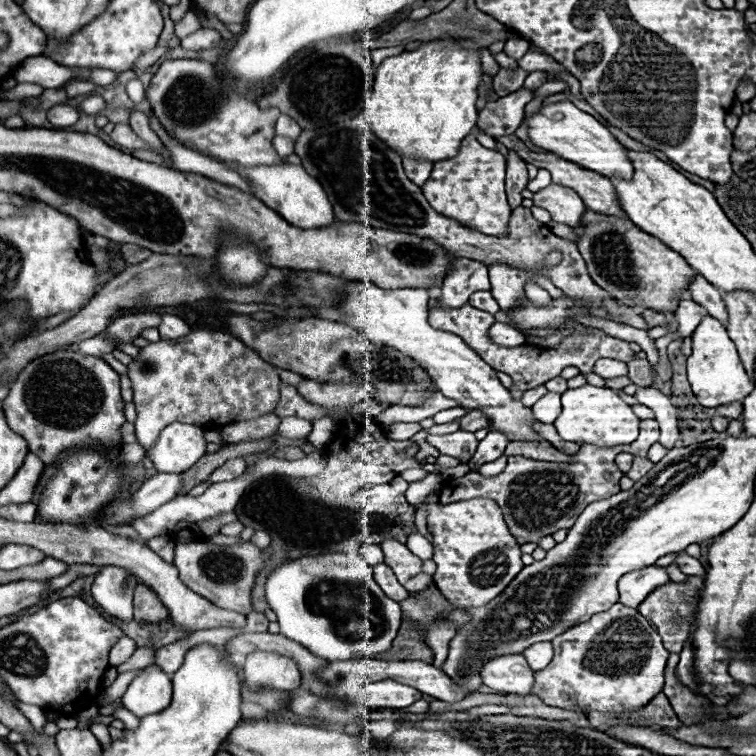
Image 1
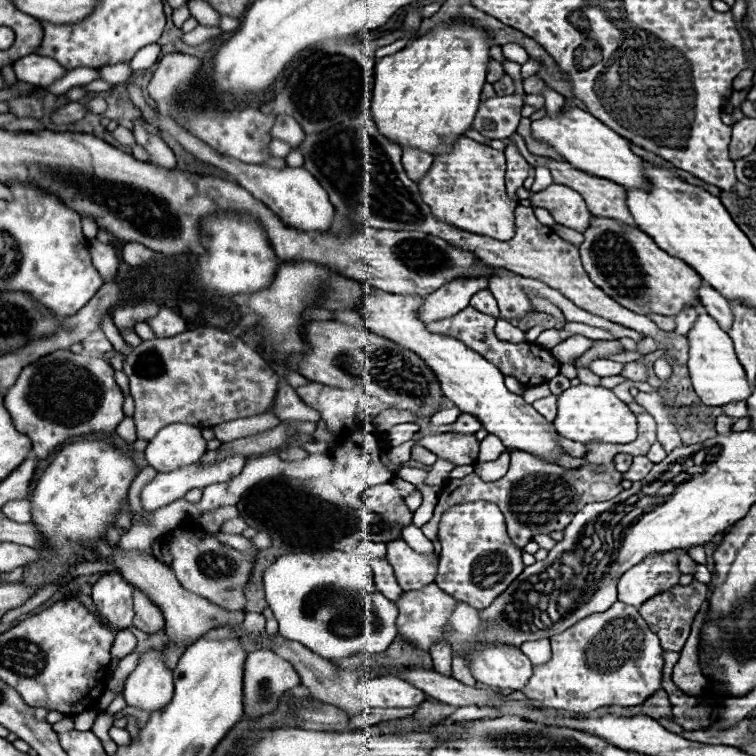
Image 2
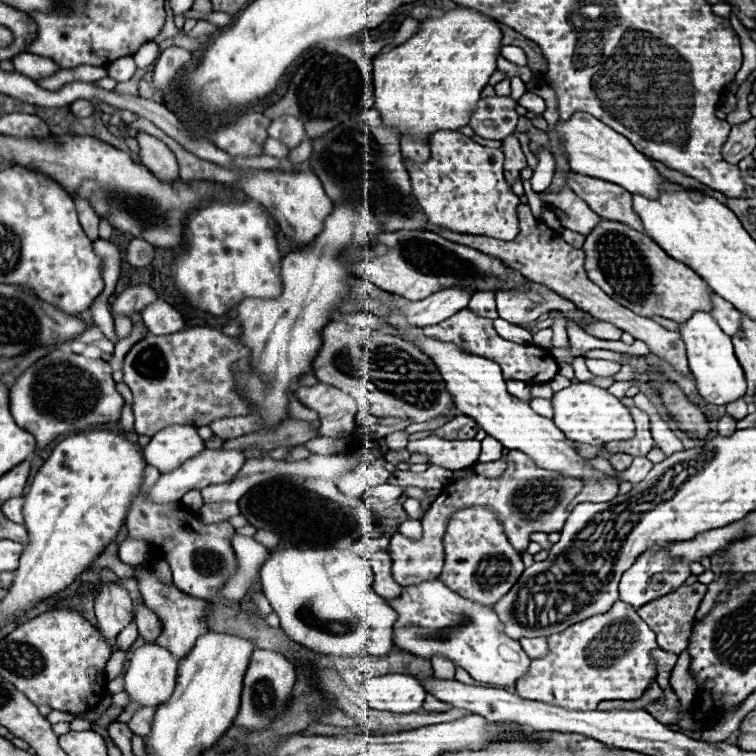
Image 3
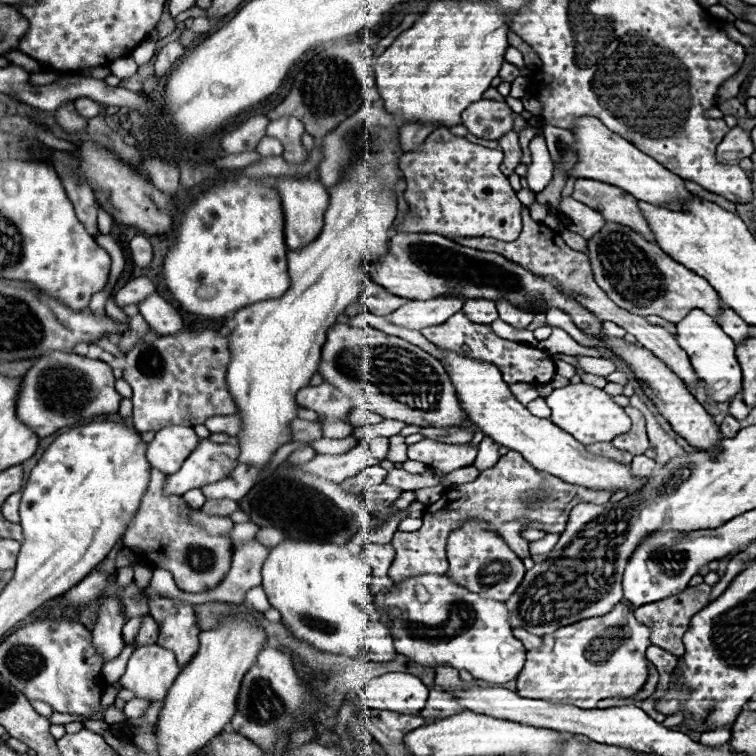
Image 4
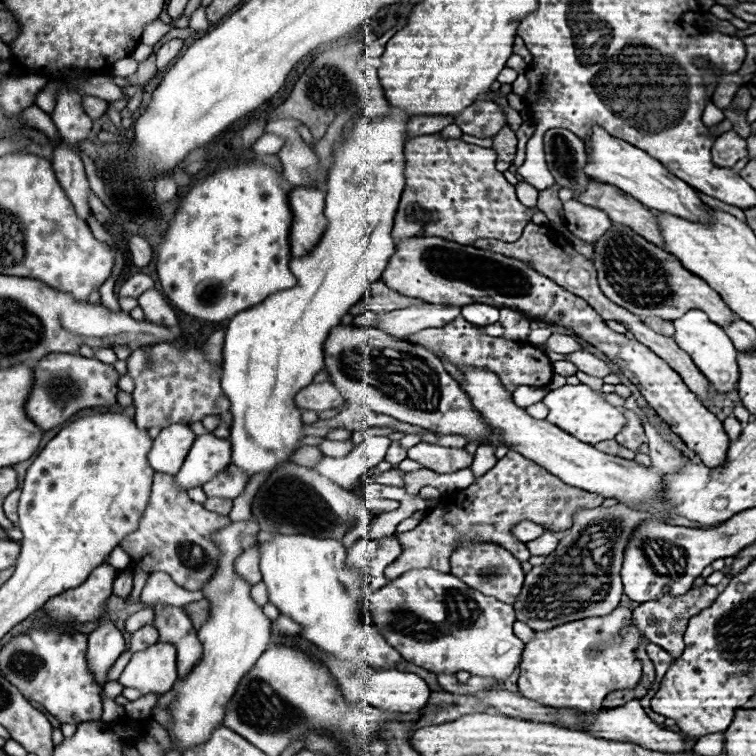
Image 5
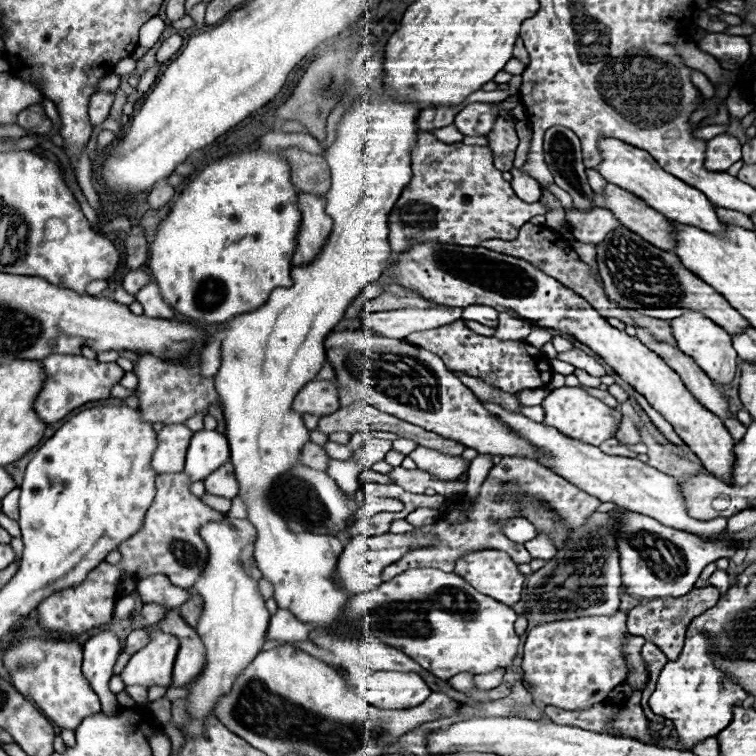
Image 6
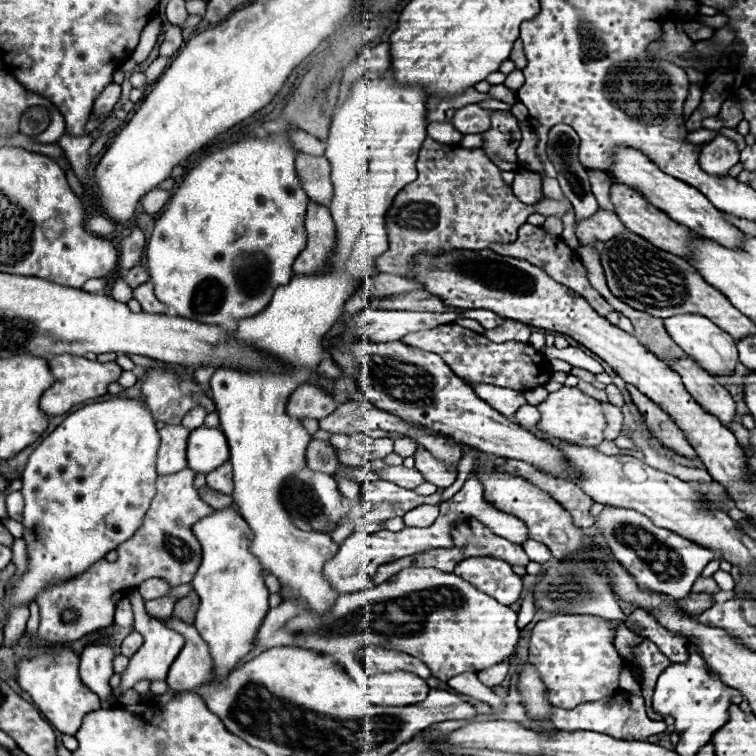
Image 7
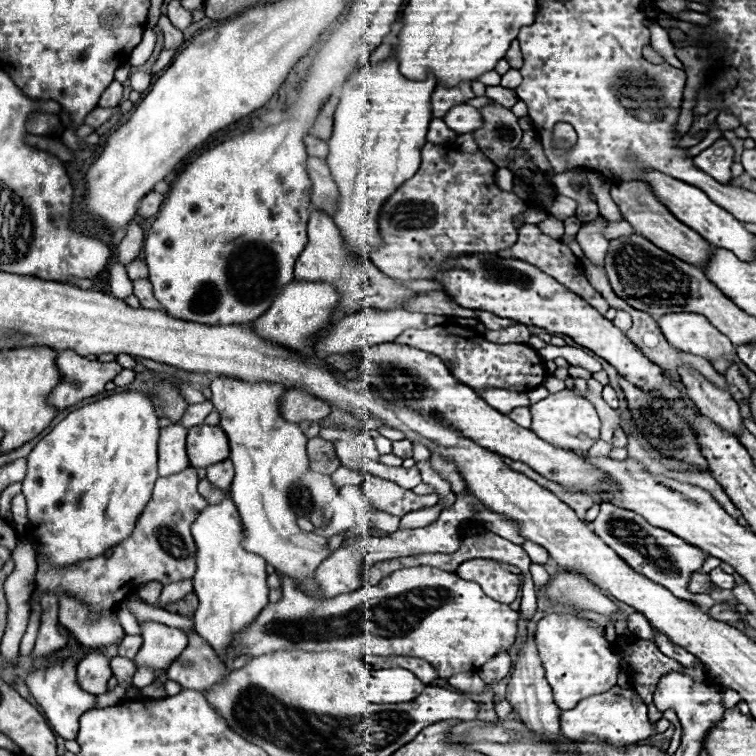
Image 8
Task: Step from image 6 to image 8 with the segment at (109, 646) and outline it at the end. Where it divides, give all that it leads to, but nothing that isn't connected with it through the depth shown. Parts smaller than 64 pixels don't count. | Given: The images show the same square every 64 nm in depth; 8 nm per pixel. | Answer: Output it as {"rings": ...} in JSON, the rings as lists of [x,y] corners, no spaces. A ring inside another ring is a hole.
{"rings":[[[88,650],[86,656],[78,662],[78,684],[82,690],[94,696],[108,692],[110,676],[110,660],[102,650]]]}

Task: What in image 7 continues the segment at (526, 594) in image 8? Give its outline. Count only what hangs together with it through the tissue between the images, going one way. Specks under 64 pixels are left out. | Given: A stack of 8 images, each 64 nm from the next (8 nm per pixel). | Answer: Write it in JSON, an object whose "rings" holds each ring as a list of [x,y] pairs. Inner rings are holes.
{"rings":[[[528,594],[523,598],[521,609],[518,612],[517,627],[522,630],[532,620],[535,612],[534,597]]]}

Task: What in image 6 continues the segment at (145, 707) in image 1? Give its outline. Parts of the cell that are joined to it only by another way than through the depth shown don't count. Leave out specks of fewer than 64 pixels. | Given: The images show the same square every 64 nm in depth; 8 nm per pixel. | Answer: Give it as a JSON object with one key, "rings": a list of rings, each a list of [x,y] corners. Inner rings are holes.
{"rings":[[[146,626],[152,634],[148,646],[136,652],[126,668],[120,672],[120,678],[126,686],[164,686],[168,688],[172,682],[172,666],[178,652],[178,640],[170,634],[160,632],[156,626]]]}

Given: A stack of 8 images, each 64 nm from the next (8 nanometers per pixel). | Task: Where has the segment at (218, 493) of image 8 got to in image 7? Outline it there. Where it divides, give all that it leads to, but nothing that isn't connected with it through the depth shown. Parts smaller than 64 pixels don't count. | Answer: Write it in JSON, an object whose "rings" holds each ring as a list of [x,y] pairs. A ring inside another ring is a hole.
{"rings":[[[202,488],[200,490],[200,498],[208,504],[208,506],[212,506],[214,510],[222,510],[222,508],[228,508],[230,504],[232,504],[232,496],[226,496],[226,494],[218,494],[218,492],[214,492],[214,490],[210,490],[210,488]]]}

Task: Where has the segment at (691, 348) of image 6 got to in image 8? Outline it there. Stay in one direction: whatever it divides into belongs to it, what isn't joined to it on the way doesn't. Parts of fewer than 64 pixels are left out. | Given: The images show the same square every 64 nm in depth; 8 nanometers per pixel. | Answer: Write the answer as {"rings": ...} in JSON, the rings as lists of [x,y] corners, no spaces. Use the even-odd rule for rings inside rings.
{"rings":[[[682,312],[682,314],[666,314],[658,318],[658,326],[666,340],[688,354],[716,360],[716,358],[728,358],[732,362],[734,358],[734,344],[728,336],[724,336],[720,330],[716,330],[704,316]]]}

